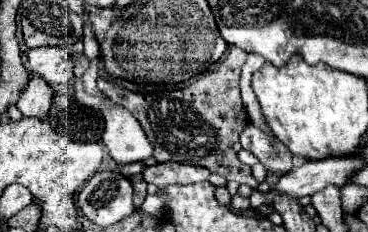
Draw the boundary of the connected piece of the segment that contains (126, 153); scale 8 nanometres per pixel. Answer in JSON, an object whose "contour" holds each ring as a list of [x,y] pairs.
{"contour":[[[73,54],[73,62],[75,62],[75,100],[83,106],[89,106],[93,110],[99,110],[105,118],[105,132],[103,132],[103,142],[109,150],[109,156],[117,162],[117,164],[127,164],[127,162],[139,162],[139,160],[147,160],[149,156],[153,156],[153,146],[147,140],[145,132],[141,130],[141,124],[133,118],[133,114],[129,114],[129,110],[125,110],[123,106],[111,102],[107,96],[91,96],[85,92],[81,76],[85,74],[85,70],[89,68],[89,58],[85,54]]]}

